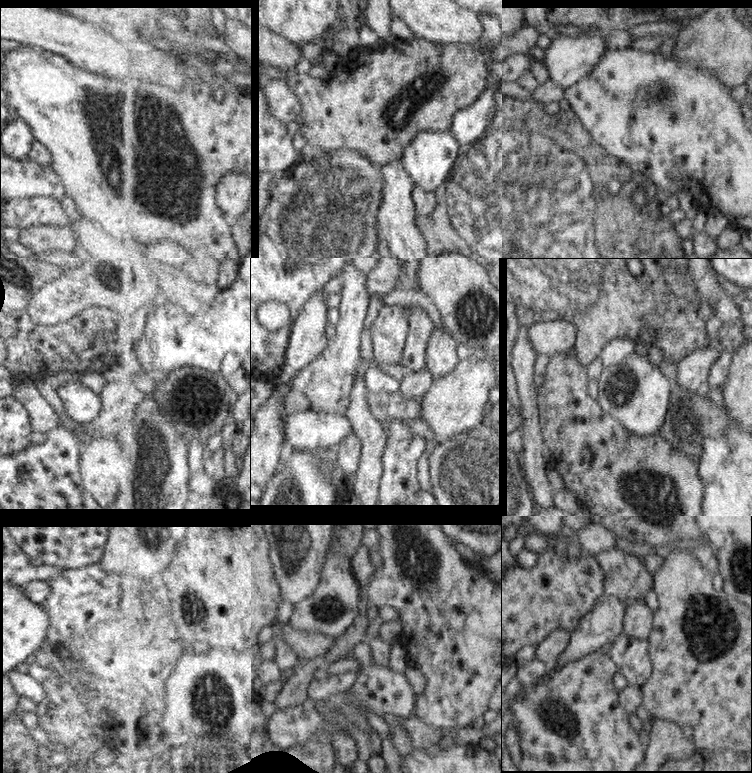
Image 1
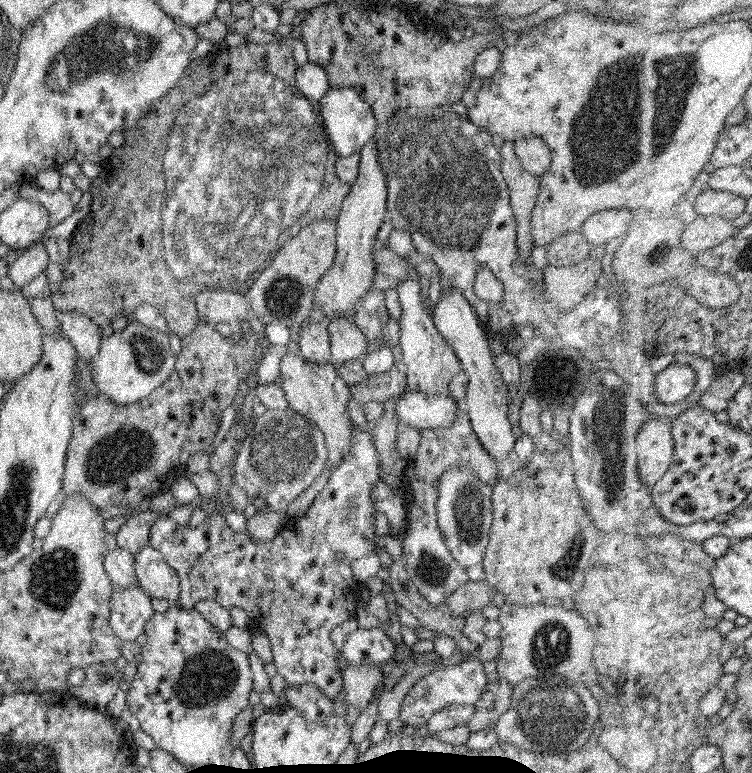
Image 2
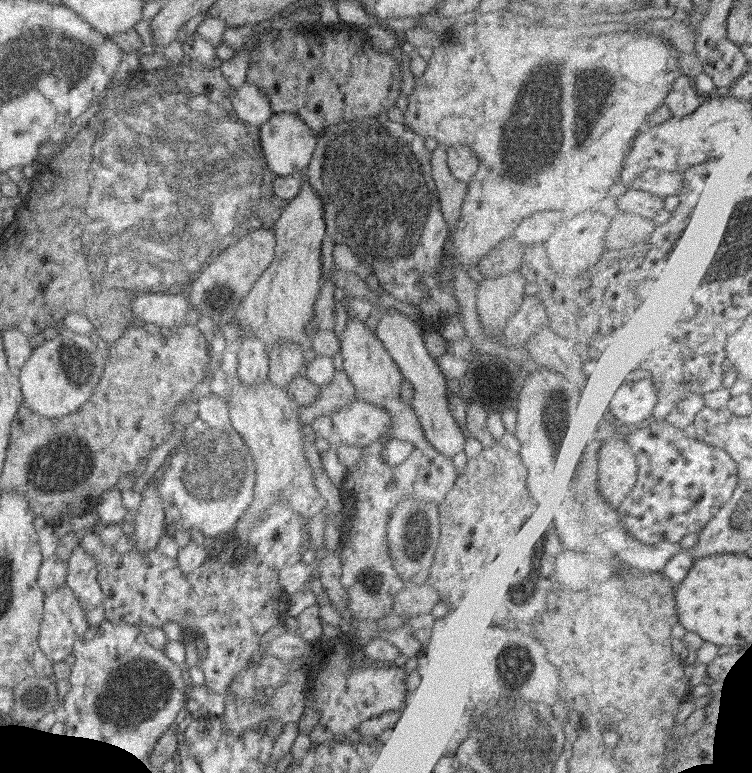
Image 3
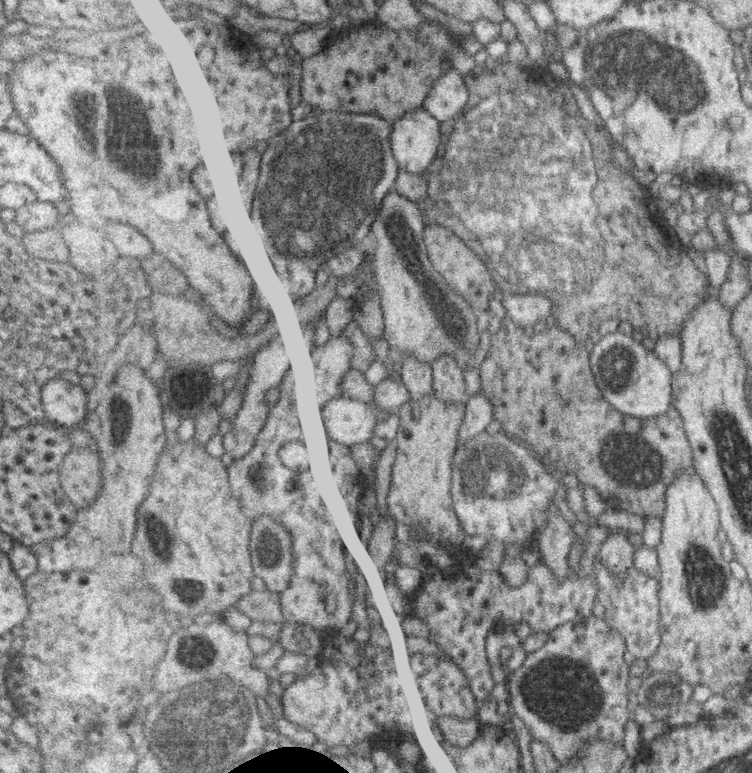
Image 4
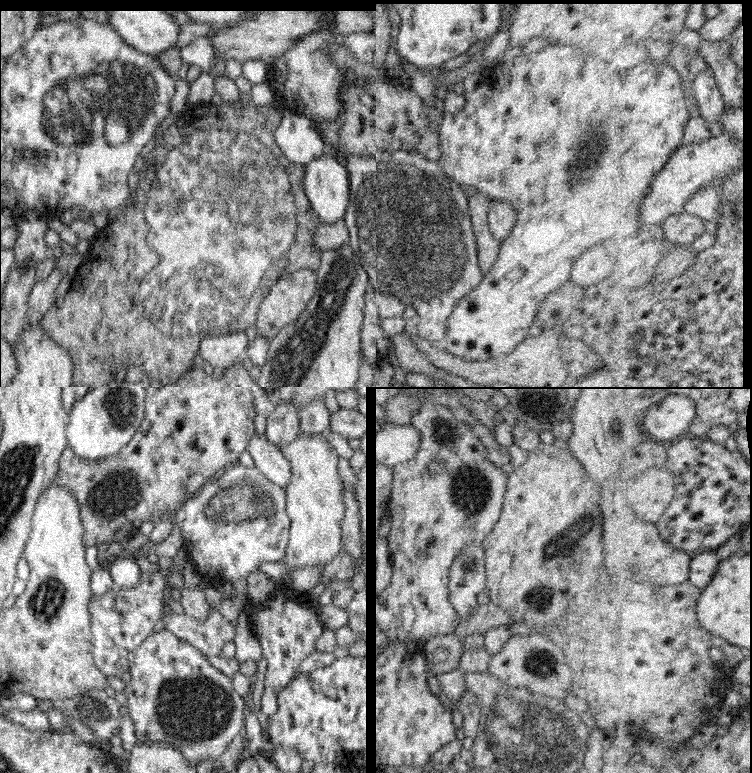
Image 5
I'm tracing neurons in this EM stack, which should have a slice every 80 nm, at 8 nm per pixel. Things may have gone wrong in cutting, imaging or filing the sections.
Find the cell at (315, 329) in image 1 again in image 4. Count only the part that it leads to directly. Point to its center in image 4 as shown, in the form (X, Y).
(271, 363)

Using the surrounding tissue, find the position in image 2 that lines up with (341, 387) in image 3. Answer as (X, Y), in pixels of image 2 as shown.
(399, 377)

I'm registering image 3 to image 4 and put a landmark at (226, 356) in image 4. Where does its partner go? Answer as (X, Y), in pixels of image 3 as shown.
(453, 347)

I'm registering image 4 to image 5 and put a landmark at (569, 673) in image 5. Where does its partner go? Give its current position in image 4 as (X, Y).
(162, 658)

